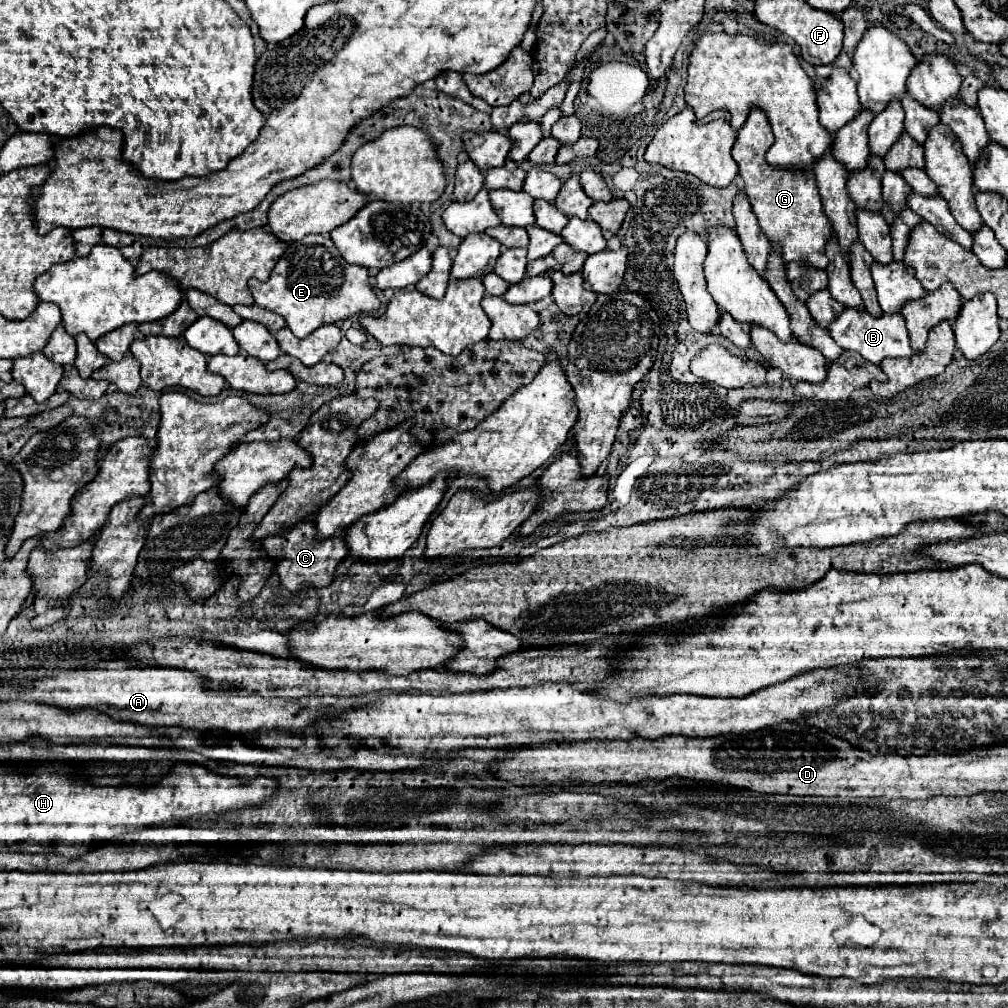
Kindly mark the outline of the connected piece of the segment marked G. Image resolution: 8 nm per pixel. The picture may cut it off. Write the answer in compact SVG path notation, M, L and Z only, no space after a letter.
M755 107L747 117L745 125L737 135L733 147L733 159L739 165L739 175L745 181L745 193L759 219L763 233L771 243L781 243L783 259L789 263L793 259L807 261L815 269L825 269L829 259L825 255L825 243L831 239L831 225L827 215L823 215L821 197L817 191L815 175L807 169L781 169L767 165L765 153L771 147L771 127L767 115Z

